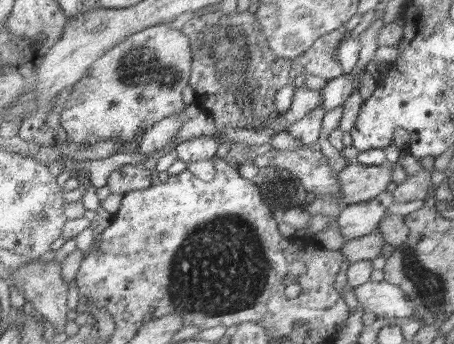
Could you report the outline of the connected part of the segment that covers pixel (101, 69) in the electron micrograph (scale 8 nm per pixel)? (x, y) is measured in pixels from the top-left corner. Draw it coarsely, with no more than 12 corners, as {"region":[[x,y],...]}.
{"region":[[161,23],[91,65],[72,142],[131,142],[186,111],[192,47]]}

